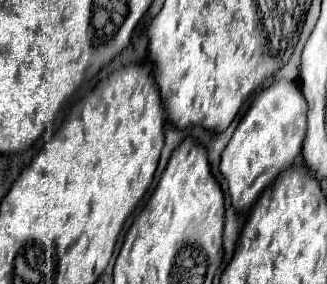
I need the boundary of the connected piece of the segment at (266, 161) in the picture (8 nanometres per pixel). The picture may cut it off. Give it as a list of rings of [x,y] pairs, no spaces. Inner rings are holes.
[[[277,80],[257,94],[221,156],[221,172],[229,184],[229,196],[235,210],[249,212],[261,192],[293,164],[305,136],[305,114],[307,102],[295,82]]]

